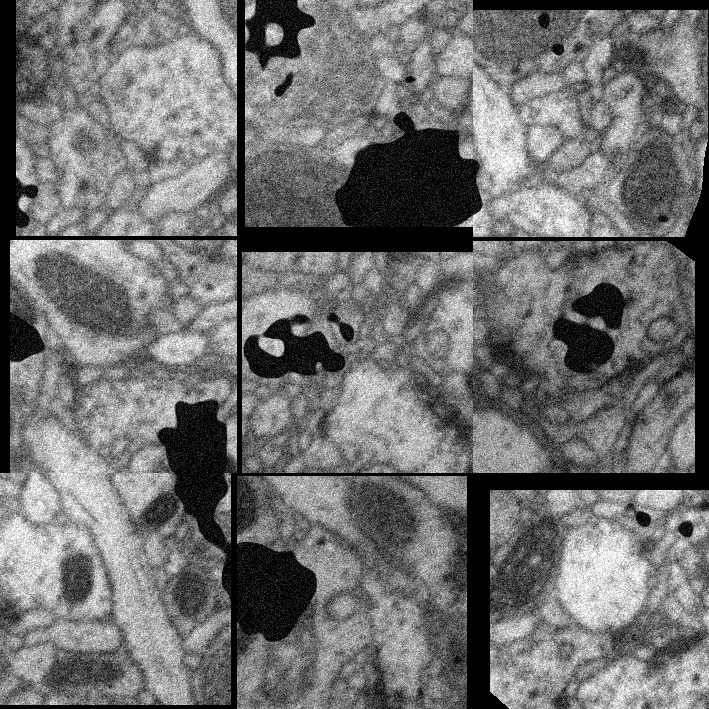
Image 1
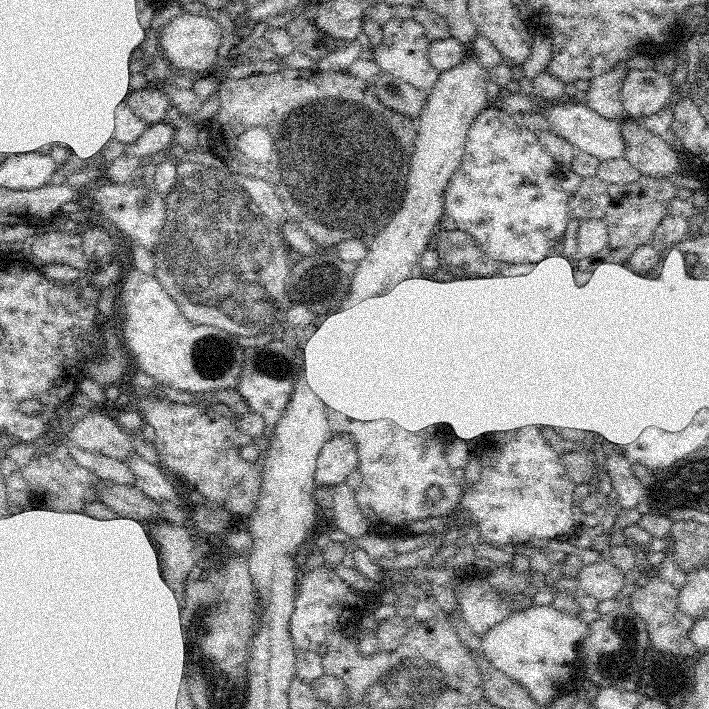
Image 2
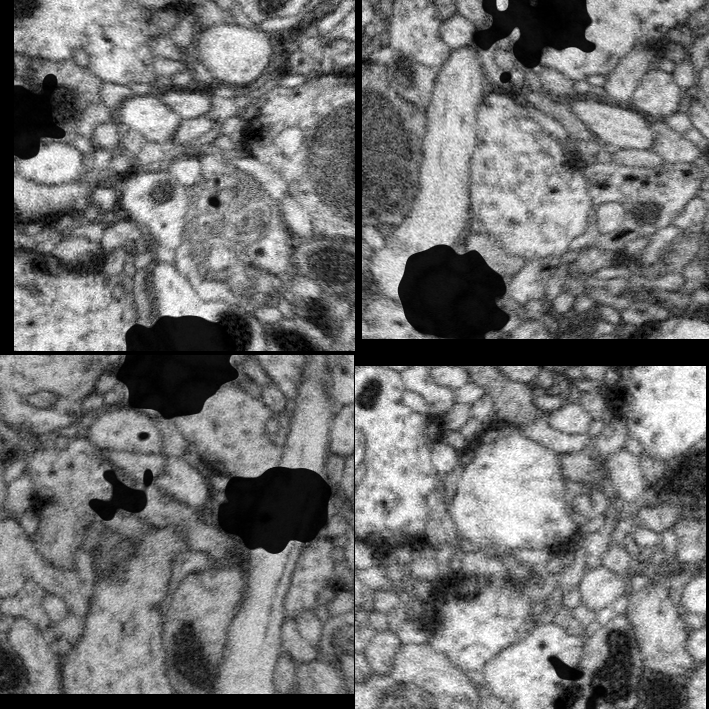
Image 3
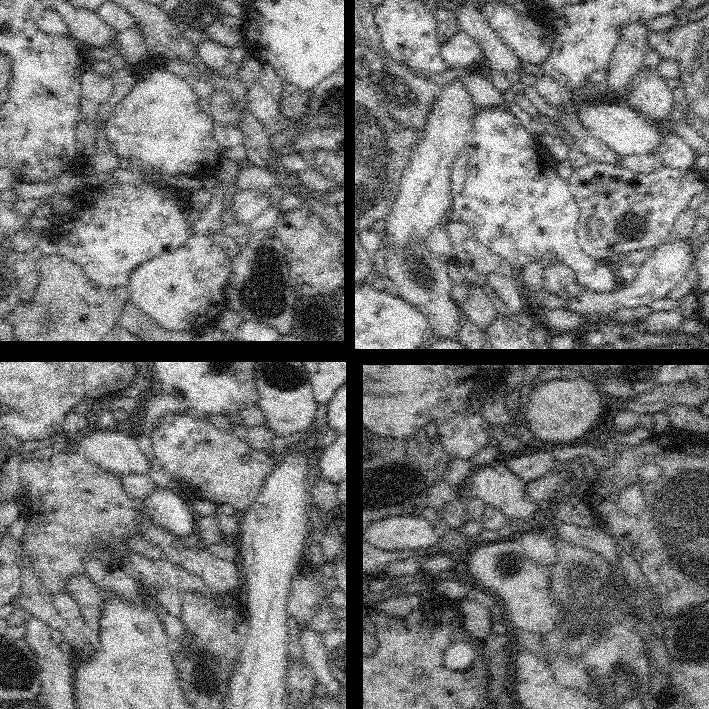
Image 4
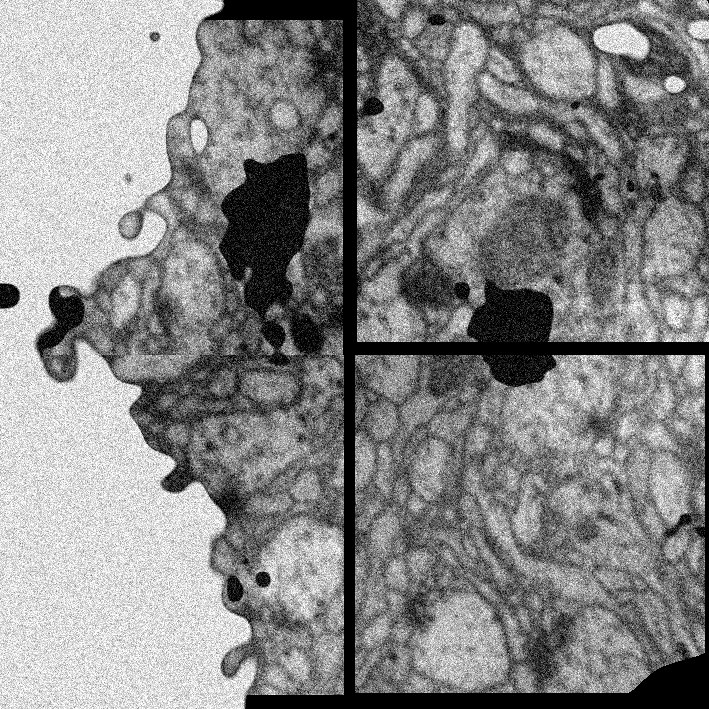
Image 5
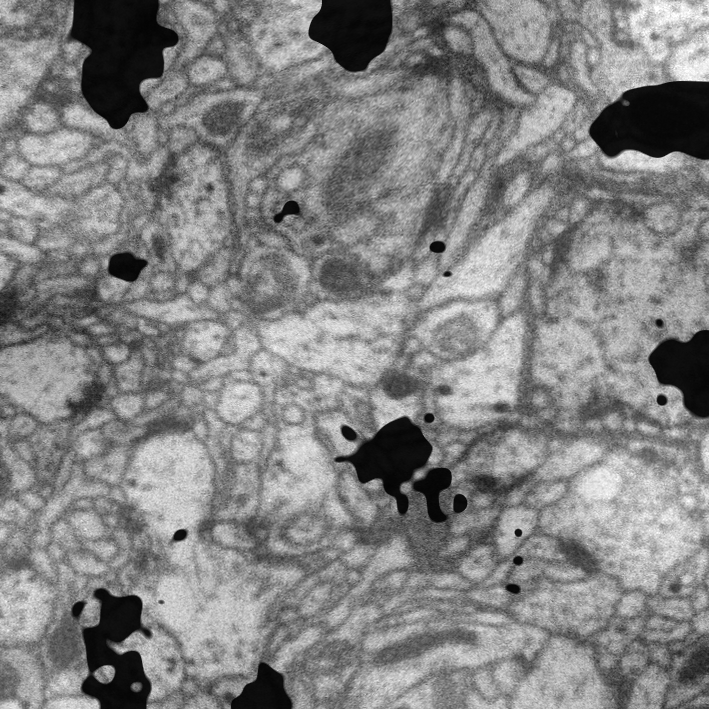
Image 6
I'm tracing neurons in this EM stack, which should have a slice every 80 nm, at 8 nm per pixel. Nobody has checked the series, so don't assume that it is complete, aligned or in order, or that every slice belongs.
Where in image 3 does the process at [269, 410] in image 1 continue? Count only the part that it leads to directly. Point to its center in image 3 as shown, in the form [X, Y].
[598, 590]

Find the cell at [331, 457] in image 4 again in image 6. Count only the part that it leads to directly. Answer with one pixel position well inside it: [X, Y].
[336, 428]

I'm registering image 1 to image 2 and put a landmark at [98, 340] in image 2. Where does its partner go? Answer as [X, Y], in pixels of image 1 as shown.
[509, 401]

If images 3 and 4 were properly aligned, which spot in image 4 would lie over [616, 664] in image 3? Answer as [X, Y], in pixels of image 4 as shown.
[262, 280]

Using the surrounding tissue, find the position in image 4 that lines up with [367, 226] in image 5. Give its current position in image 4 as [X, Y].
[619, 657]

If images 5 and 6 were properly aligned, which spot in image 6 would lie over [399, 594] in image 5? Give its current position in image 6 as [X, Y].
[114, 411]

